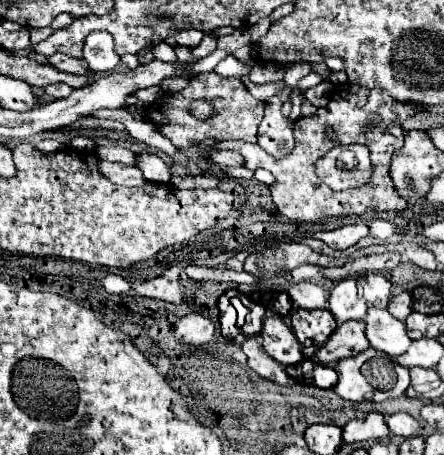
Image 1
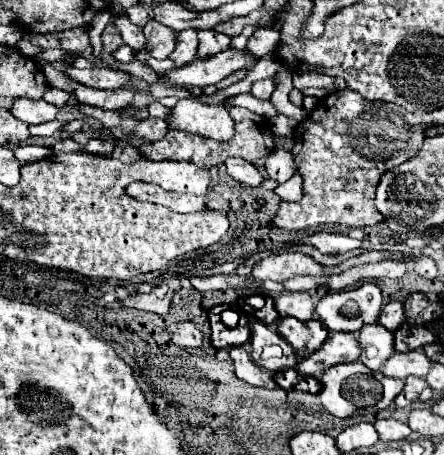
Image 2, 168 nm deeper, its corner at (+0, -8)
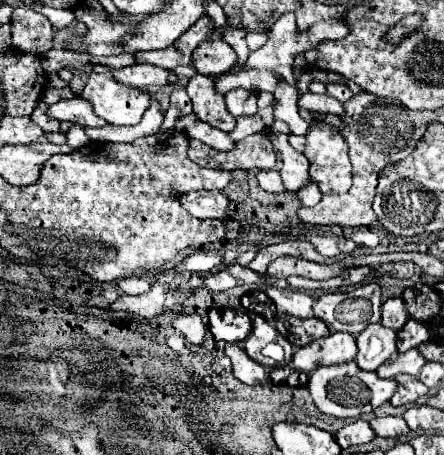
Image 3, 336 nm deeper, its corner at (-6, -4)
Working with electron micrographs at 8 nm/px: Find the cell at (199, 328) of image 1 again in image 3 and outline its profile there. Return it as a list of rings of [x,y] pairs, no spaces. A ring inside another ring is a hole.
[[[184,314],[178,316],[174,320],[174,328],[180,330],[188,342],[192,344],[202,344],[204,342],[204,334],[206,334],[206,326],[202,324],[202,318],[198,314]]]

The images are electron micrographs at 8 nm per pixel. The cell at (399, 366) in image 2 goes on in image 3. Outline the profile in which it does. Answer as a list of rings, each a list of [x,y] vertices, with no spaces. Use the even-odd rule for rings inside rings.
[[[412,348],[408,352],[394,352],[378,370],[376,374],[380,378],[394,378],[398,374],[420,374],[422,366],[426,364],[426,358],[418,352],[418,348]]]

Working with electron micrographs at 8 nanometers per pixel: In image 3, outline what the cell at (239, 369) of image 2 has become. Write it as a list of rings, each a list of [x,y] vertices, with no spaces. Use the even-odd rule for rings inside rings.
[[[226,344],[226,356],[232,360],[234,376],[244,384],[270,384],[270,374],[262,364],[256,364],[238,344]]]

